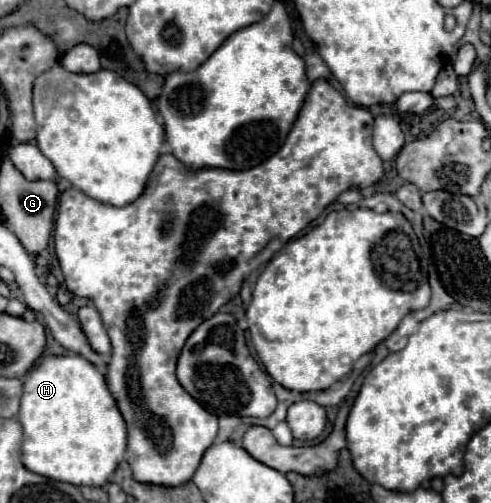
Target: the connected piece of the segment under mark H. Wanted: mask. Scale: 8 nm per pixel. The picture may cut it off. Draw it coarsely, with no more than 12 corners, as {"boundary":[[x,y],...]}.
{"boundary":[[78,354],[40,356],[18,412],[22,464],[104,486],[126,422]]}

